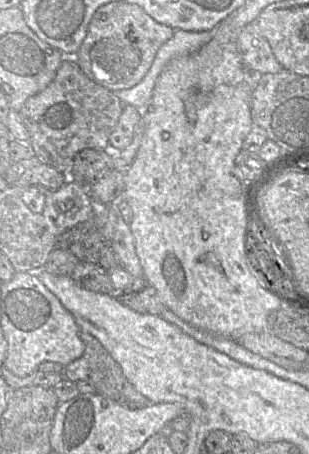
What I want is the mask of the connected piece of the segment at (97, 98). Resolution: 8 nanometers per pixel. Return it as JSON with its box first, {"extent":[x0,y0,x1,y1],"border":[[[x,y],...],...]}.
{"extent":[19,58,123,174],"border":[[[65,58],[53,81],[43,91],[28,98],[19,113],[30,133],[33,156],[67,174],[78,152],[84,149],[109,149],[109,138],[116,128],[122,109],[123,104],[111,91],[90,80],[73,58]]]}

